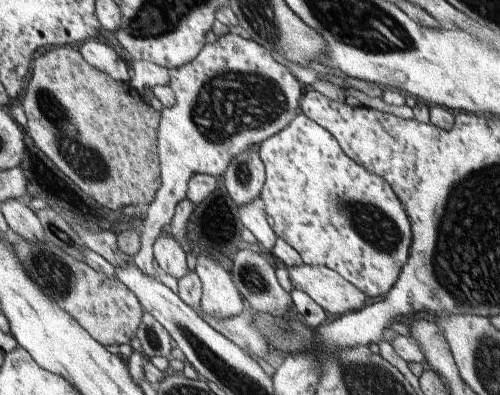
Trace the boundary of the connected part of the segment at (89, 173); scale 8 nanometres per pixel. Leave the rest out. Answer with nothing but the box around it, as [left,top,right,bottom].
[22,45,162,209]

